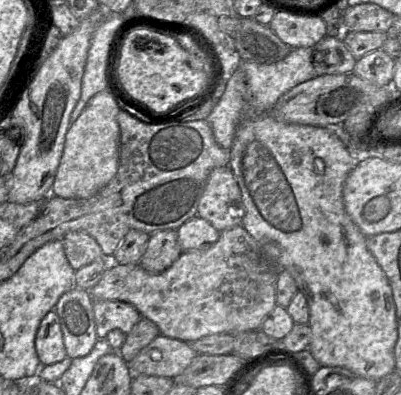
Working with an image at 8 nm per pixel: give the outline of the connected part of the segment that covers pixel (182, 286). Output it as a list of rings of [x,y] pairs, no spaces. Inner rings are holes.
[[[237,225],[221,231],[218,241],[207,250],[200,251],[183,251],[178,259],[164,272],[152,274],[146,271],[139,263],[137,264],[111,264],[103,274],[100,281],[93,286],[89,292],[93,300],[111,300],[129,303],[135,307],[142,318],[146,318],[155,323],[159,329],[160,335],[178,339],[191,344],[203,337],[215,334],[240,334],[247,331],[261,328],[264,319],[276,306],[276,284],[280,269],[274,262],[266,259],[260,244],[247,232],[242,225]]]

